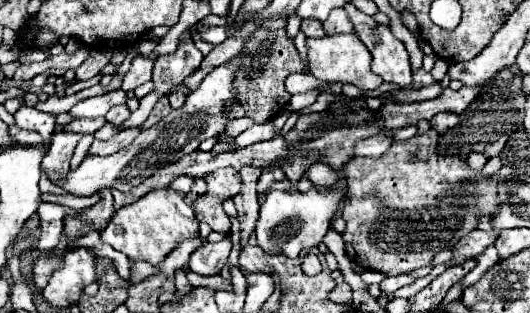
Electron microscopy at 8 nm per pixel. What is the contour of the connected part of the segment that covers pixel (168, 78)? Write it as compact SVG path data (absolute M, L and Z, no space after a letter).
M182 42L174 54L158 56L158 58L156 58L156 64L154 64L154 76L152 76L154 90L140 100L140 108L134 110L134 112L130 114L130 118L128 118L124 124L120 124L120 126L104 124L100 130L94 132L94 138L98 138L98 140L108 140L108 138L112 138L116 132L120 132L120 130L124 130L124 128L142 126L142 124L148 120L154 104L156 104L164 94L168 94L174 86L182 84L186 76L190 76L192 72L196 72L196 68L200 68L202 58L204 58L204 56L202 56L200 50L194 46L194 42Z

